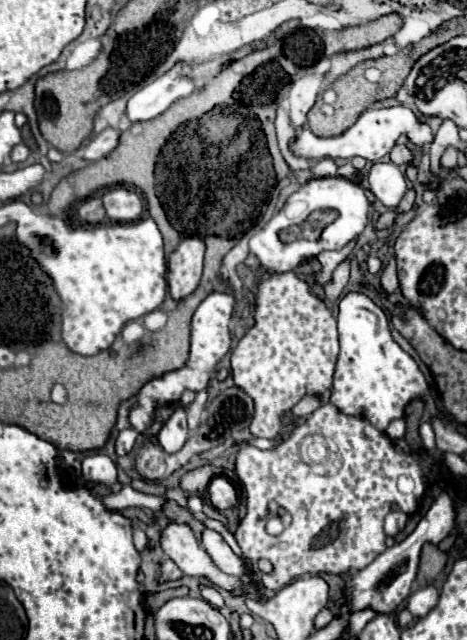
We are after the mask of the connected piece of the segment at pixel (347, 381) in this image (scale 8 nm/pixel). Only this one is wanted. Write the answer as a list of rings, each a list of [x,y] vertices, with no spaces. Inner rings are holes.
[[[348,293],[340,299],[338,333],[340,355],[334,371],[330,403],[346,415],[368,417],[376,429],[384,431],[392,419],[400,419],[404,415],[404,405],[428,391],[428,383],[416,361],[392,339],[388,315],[366,295]]]

